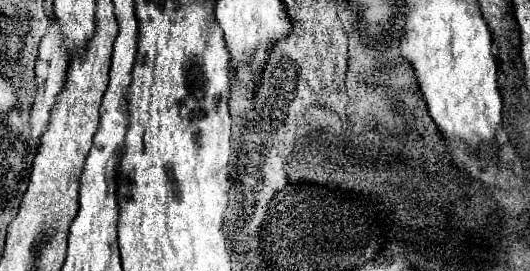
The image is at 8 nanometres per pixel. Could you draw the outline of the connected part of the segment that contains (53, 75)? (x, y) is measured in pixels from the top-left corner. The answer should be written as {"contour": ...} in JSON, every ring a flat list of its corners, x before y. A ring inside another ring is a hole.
{"contour":[[52,18,50,20,50,26,40,42,40,52,38,52,38,60,36,60,36,98,34,98,34,104,30,108,30,134,32,134,32,140,40,146,42,142,42,134,46,132,48,128,48,122,50,122,50,112,52,112,52,106,56,104,56,96,60,94,62,90,62,84,66,80,66,70,68,70,68,56,64,54,64,46,62,46,62,34,60,34,60,26,58,22]]}

